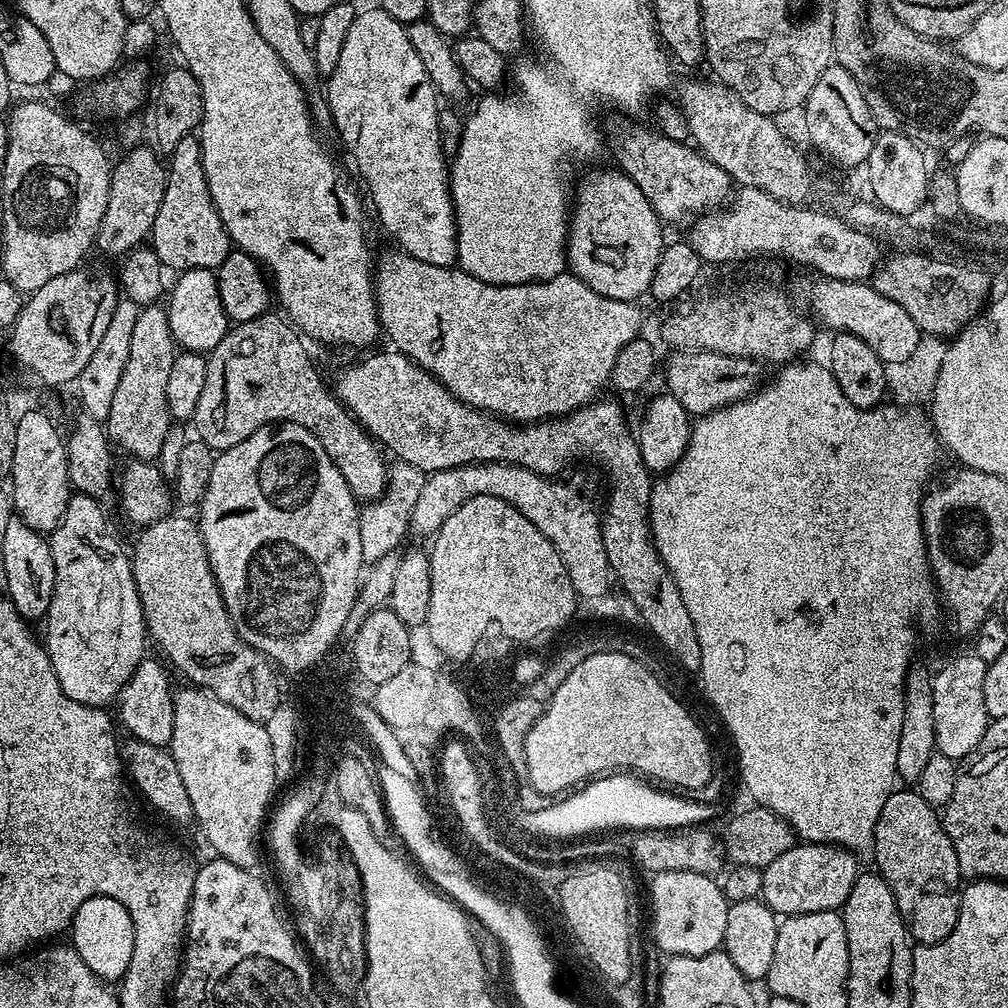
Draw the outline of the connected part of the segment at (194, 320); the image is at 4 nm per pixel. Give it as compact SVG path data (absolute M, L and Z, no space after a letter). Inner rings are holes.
M195 268L189 272L179 273L175 277L176 285L171 285L166 296L168 325L177 345L185 352L207 354L222 342L228 332L230 321L224 313L222 298L218 294L216 273L211 268Z

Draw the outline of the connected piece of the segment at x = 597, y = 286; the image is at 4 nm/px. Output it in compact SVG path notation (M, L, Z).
M600 168L597 172L588 172L574 188L574 203L570 208L568 222L568 247L566 264L572 275L576 276L590 290L615 300L639 301L639 296L649 291L654 278L654 266L658 266L660 251L664 248L666 237L660 216L646 202L646 194L625 172L612 168Z

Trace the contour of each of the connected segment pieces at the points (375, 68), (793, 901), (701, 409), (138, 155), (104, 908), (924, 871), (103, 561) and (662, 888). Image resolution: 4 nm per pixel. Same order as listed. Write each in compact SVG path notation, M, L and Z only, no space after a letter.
M372 6L369 12L357 11L354 18L354 26L346 33L346 43L342 45L342 54L338 58L338 66L334 66L331 76L326 80L326 95L330 114L332 115L332 127L335 135L340 135L346 151L352 155L368 192L372 195L372 204L380 215L380 224L397 240L399 247L408 255L418 258L422 262L430 262L434 266L453 267L456 264L456 215L452 205L452 190L450 187L450 164L444 160L444 148L440 145L440 108L436 105L438 93L432 84L430 74L426 74L426 66L422 66L422 58L418 58L418 50L410 46L408 29L405 25L399 24L390 14L386 13L379 6Z
M798 842L762 870L759 899L780 918L843 909L855 880L862 873L856 860L859 860L857 853L834 844Z
M677 351L668 364L664 376L668 379L667 391L687 410L689 417L699 418L707 412L716 412L740 400L747 400L761 387L761 365L743 356L727 356L717 352Z
M129 147L128 153L120 161L115 161L110 178L110 198L106 202L106 214L98 226L94 245L97 253L105 252L108 256L120 258L133 248L141 247L151 237L168 178L165 161L158 155L157 149L144 147Z
M91 896L78 906L70 925L71 947L90 966L92 975L99 976L105 982L119 981L129 975L134 954L134 922L126 914L126 906L114 898Z
M892 791L890 798L886 798L886 806L882 806L882 814L878 814L870 852L871 855L876 855L875 871L888 883L894 894L900 917L904 919L904 925L908 927L909 937L916 944L937 944L950 934L950 930L954 930L954 922L958 922L962 895L958 854L954 854L954 846L944 829L941 813L928 805L919 792L900 791Z
M76 492L68 500L64 521L50 534L54 558L54 594L46 617L46 647L54 674L66 698L74 698L74 702L82 702L91 708L107 709L108 703L111 700L113 703L119 697L130 674L134 674L141 660L145 659L146 629L129 553L112 537L104 512L105 505L99 500L84 492Z
M657 872L651 877L652 880L652 932L656 935L656 944L668 956L701 956L717 951L723 945L726 934L726 914L728 913L729 901L724 896L723 887L719 883L715 884L712 876L703 876L697 872Z

